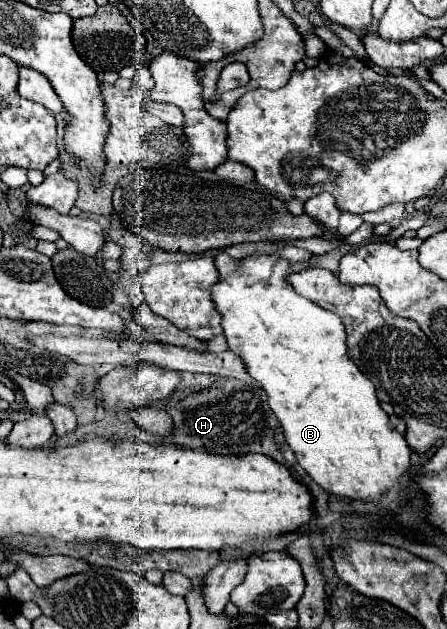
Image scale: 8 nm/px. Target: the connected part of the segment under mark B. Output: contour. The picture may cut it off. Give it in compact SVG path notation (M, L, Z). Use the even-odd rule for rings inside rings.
M286 247L274 255L250 255L232 277L220 279L214 285L214 303L222 313L222 329L228 339L228 347L242 355L248 373L260 381L272 411L280 419L298 465L314 483L338 499L372 503L380 509L398 509L406 505L408 491L402 489L402 477L410 469L412 447L380 409L376 389L370 379L366 379L348 357L346 331L338 315L318 307L306 297L300 297L286 283L290 263L304 261L308 257L310 251L300 247Z

